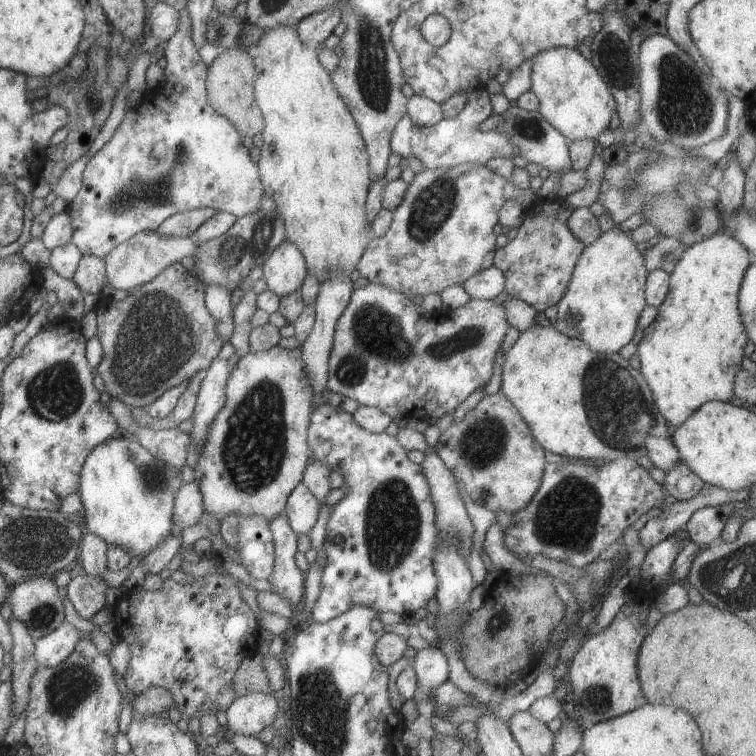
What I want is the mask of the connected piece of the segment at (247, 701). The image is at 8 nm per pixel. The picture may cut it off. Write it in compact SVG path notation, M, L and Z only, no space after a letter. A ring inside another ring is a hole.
M245 693L235 697L225 711L225 729L238 735L255 737L273 722L280 703L272 694Z

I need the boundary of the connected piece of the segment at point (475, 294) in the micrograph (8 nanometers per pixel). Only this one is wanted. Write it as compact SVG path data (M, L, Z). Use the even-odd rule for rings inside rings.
M491 265L470 276L461 286L471 299L492 299L504 290L504 282L503 273Z

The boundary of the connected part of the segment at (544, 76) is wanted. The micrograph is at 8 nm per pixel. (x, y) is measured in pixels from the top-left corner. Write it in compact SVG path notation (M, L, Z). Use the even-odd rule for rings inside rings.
M567 47L542 50L531 60L530 91L537 97L541 116L571 142L595 140L616 112L616 102L592 61L584 58L576 48Z

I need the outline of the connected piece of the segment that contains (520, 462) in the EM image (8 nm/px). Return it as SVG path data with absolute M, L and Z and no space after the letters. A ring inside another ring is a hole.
M500 390L493 395L484 396L459 422L451 422L445 432L439 435L435 446L436 455L455 479L463 482L464 490L471 500L494 513L503 511L512 515L523 508L539 488L546 463L544 448L533 438L527 423Z

